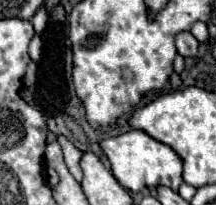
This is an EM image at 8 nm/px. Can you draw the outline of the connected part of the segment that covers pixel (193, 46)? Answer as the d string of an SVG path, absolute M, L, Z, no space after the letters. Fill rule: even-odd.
M181 32L177 34L177 52L185 58L185 56L197 56L199 50L199 42L195 40L195 36L191 32Z

